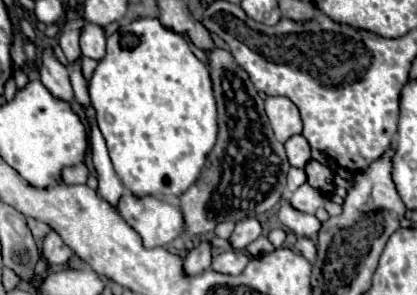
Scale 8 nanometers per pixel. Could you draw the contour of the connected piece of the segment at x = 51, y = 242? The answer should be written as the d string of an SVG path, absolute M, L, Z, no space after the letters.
M52 230L44 238L42 248L44 248L46 262L52 264L52 266L62 266L62 264L66 264L74 256L74 252L64 244L64 240L60 238L60 234L52 232Z

